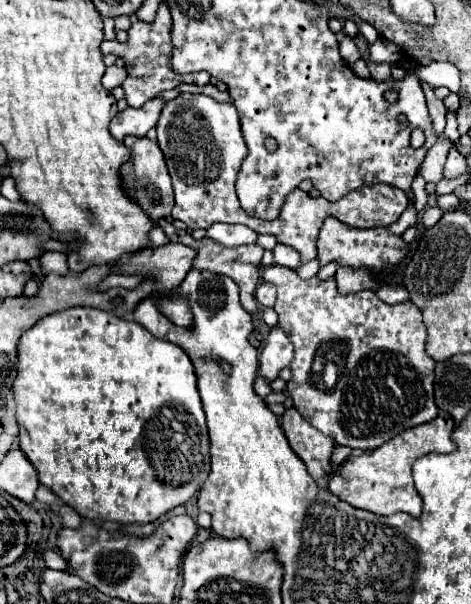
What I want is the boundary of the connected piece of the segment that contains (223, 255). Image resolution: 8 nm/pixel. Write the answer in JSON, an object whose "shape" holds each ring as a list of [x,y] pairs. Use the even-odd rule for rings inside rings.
{"shape":[[[160,219],[158,225],[162,227],[162,231],[166,233],[166,237],[174,243],[182,243],[182,245],[188,245],[192,247],[198,257],[194,259],[194,267],[196,269],[210,269],[210,271],[216,271],[216,273],[222,273],[222,275],[228,275],[230,279],[236,281],[236,285],[240,287],[240,303],[244,305],[244,309],[248,313],[256,313],[256,299],[252,299],[258,283],[260,283],[260,273],[262,273],[262,265],[260,265],[260,259],[262,259],[262,253],[264,249],[258,247],[258,245],[240,245],[240,247],[226,247],[226,245],[220,245],[216,243],[214,239],[210,237],[204,237],[200,241],[196,241],[188,231],[180,231],[176,229],[172,223],[168,223],[166,219]]]}

